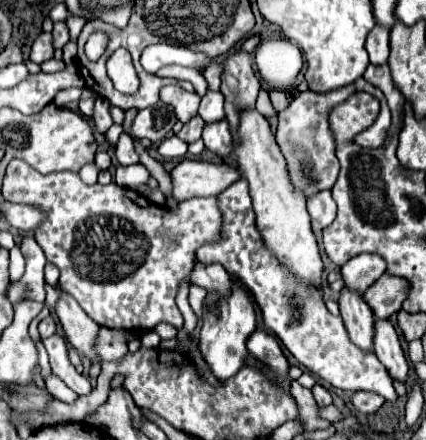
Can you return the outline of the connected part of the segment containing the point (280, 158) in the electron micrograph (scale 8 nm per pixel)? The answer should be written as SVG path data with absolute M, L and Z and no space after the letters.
M254 109L242 111L240 115L240 147L236 149L238 155L238 169L244 173L250 185L250 197L256 211L256 225L266 243L266 247L274 253L274 257L282 263L282 267L300 283L308 287L316 287L322 291L322 277L324 277L324 263L320 257L320 249L316 237L310 229L310 215L306 209L304 193L294 187L288 171L288 163L270 131L268 121Z

